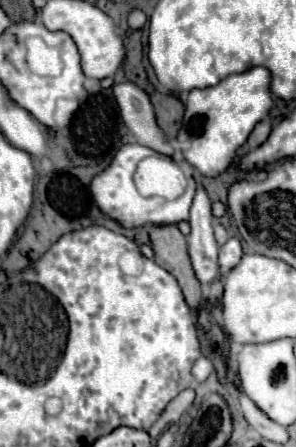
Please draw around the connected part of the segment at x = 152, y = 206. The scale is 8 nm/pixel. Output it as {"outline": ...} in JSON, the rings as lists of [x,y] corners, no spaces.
{"outline":[[[126,143],[122,145],[112,163],[100,171],[98,175],[92,177],[92,183],[90,183],[90,193],[92,193],[92,199],[94,203],[98,205],[98,209],[110,217],[112,221],[118,221],[122,227],[126,229],[136,229],[136,227],[148,227],[148,225],[156,225],[156,227],[162,227],[162,225],[178,225],[180,221],[188,221],[188,209],[192,205],[192,197],[194,197],[194,189],[196,189],[196,183],[192,181],[192,177],[188,177],[188,187],[184,191],[184,195],[180,195],[176,201],[166,201],[162,197],[142,197],[134,185],[134,173],[136,173],[136,167],[138,163],[152,155],[152,151],[144,145],[138,145],[138,143]]]}

